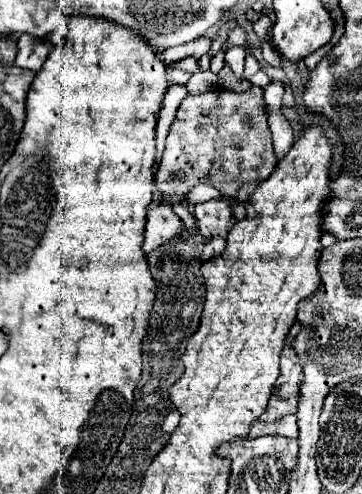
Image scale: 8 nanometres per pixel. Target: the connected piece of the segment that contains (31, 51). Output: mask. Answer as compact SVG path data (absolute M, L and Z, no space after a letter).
M22 34L18 38L18 56L16 56L16 66L30 68L30 70L40 70L44 60L48 58L50 44L46 44L46 38L34 40L30 34Z

